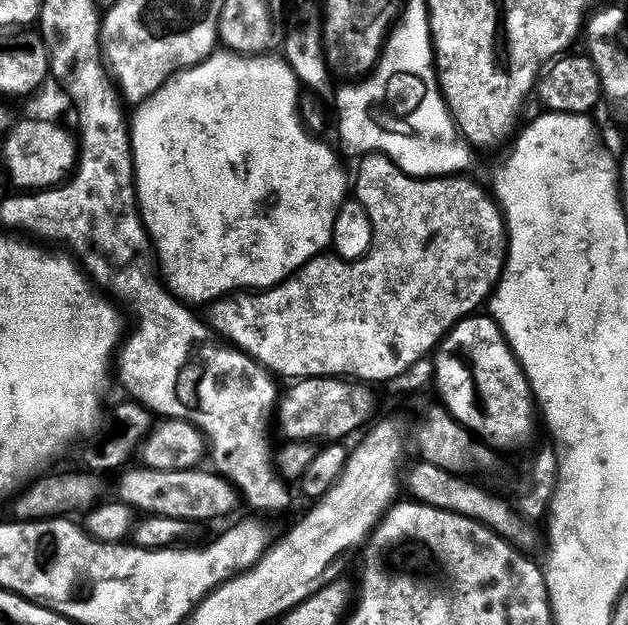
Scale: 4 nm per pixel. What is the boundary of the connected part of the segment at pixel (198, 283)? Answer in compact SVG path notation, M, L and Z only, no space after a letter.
M221 49L210 55L205 62L173 75L152 97L136 108L138 117L145 119L145 124L135 131L135 147L143 168L145 230L149 232L150 240L159 256L159 271L160 267L162 271L160 274L167 280L168 290L178 299L189 301L192 295L205 299L209 294L213 294L213 297L225 297L230 293L260 293L277 287L297 274L312 259L330 250L335 221L350 194L351 179L350 176L349 179L345 176L336 153L327 144L320 143L321 139L306 127L301 113L302 98L302 88L284 58L273 53L239 55L235 51Z

